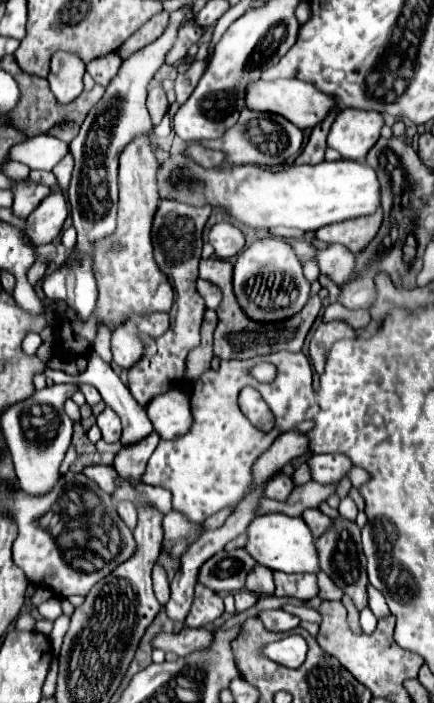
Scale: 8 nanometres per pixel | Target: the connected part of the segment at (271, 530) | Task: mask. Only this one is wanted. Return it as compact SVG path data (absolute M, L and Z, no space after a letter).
M265 514L255 518L255 522L249 524L249 542L247 552L263 566L287 574L299 574L299 572L311 572L317 574L321 570L319 566L319 552L315 546L315 536L311 534L309 526L303 522L303 518L291 518L285 514Z

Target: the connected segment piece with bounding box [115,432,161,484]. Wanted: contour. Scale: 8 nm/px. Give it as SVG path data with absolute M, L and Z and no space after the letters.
M151 432L141 442L121 446L121 450L115 456L115 470L119 472L119 476L129 480L131 484L141 484L141 476L147 468L147 460L153 454L153 450L157 448L159 440L161 440L159 434Z

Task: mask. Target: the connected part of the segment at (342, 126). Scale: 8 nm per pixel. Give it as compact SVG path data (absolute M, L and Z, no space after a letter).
M345 108L337 114L329 136L327 146L335 148L345 160L363 162L369 150L379 140L383 126L383 116L375 110L357 110Z

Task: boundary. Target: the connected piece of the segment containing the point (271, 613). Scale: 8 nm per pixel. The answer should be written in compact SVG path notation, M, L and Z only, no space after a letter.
M265 610L265 612L259 612L259 618L265 624L265 628L267 630L273 630L273 632L293 630L301 622L297 616L285 612L285 610Z

